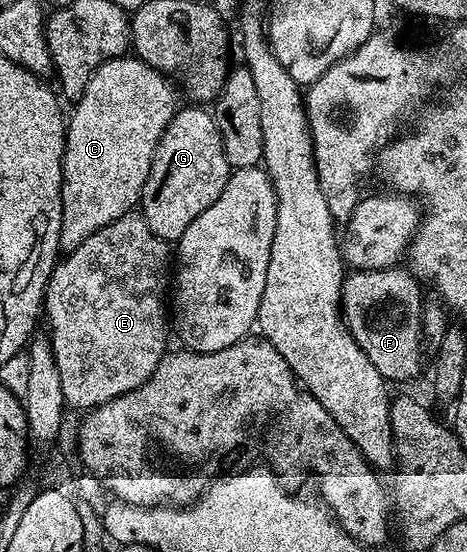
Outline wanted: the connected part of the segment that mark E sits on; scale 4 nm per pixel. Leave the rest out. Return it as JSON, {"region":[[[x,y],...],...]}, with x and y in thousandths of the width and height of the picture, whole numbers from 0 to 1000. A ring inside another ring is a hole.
{"region":[[[291,382],[244,397],[244,404],[218,411],[218,418],[201,418],[201,426],[193,426],[193,433],[184,433],[184,440],[169,444],[156,458],[137,458],[122,471],[120,484],[111,489],[101,516],[94,518],[90,574],[96,583],[103,580],[99,609],[116,636],[116,658],[124,661],[124,681],[133,687],[133,716],[137,717],[139,736],[154,739],[156,734],[163,741],[176,741],[173,745],[191,745],[244,725],[246,719],[259,719],[263,712],[276,712],[317,690],[362,630],[360,603],[364,611],[364,589],[355,580],[355,531],[351,538],[351,514],[358,509],[362,514],[362,438],[349,437],[338,426],[330,426],[330,418],[321,418],[321,411],[308,402],[306,391]]]}

